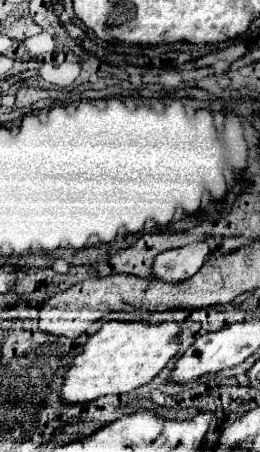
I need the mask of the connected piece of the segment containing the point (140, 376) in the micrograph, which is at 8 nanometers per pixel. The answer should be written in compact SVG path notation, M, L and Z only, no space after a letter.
M106 321L100 331L96 331L84 351L72 361L66 375L64 387L60 389L60 399L64 403L86 403L104 395L130 393L140 385L150 383L166 363L178 353L182 325L178 321L146 323L146 321Z

